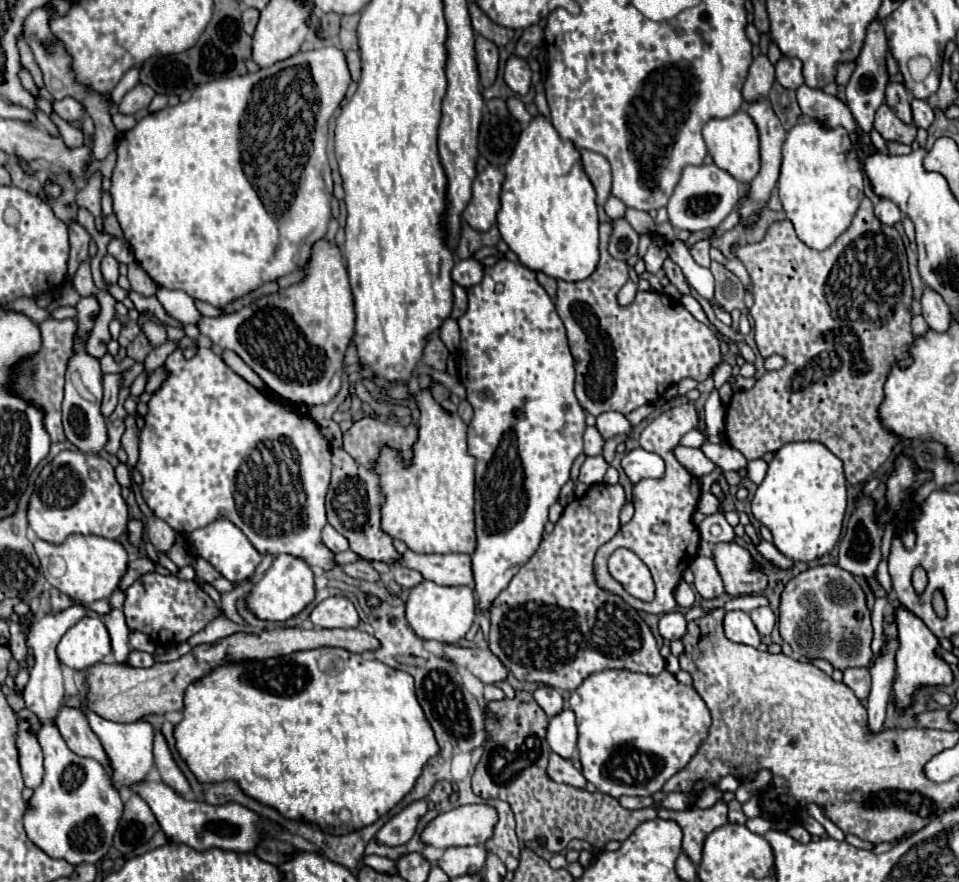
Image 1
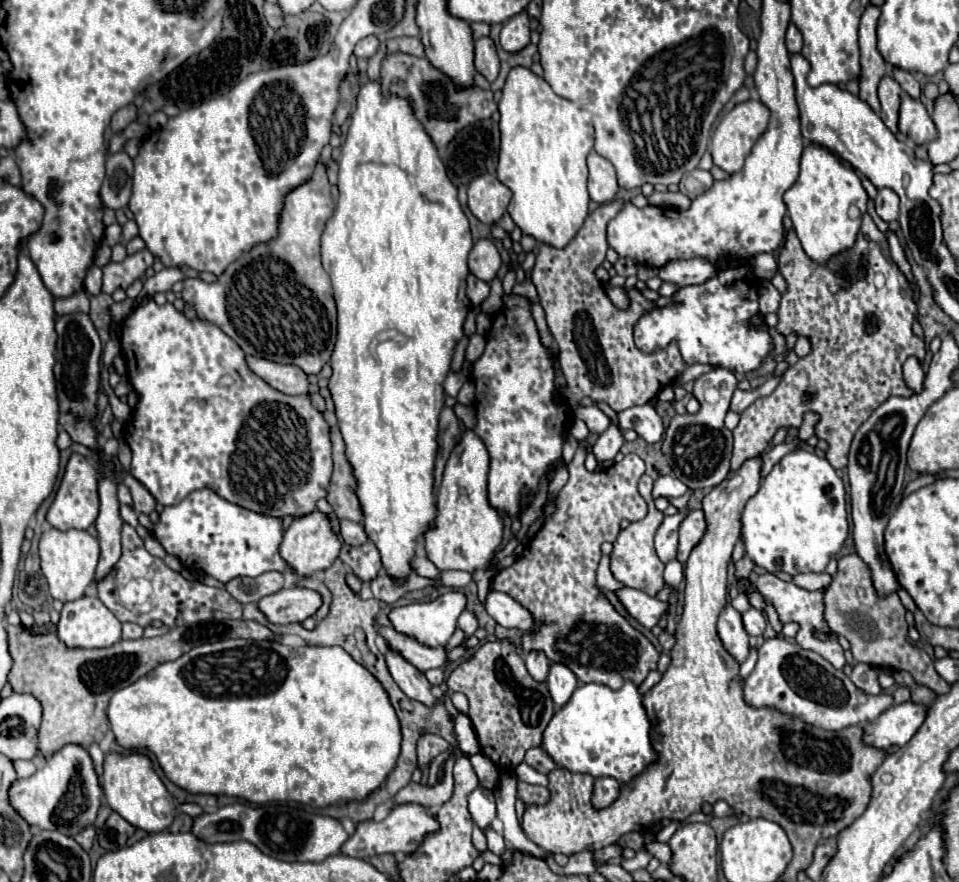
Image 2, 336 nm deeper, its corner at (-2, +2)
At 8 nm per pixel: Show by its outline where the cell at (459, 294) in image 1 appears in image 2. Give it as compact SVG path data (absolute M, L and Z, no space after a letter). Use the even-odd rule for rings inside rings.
M469 274L467 276L467 298L471 300L471 304L479 306L487 296L489 296L489 284Z

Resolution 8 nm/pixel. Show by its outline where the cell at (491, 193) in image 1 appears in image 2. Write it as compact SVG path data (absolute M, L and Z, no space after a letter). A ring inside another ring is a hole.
M485 172L483 176L471 180L467 196L467 206L475 218L479 218L483 224L497 224L503 212L507 210L511 190L505 184L501 184L495 174Z

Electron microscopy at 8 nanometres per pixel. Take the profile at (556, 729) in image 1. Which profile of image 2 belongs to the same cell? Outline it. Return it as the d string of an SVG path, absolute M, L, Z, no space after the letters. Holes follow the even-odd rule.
M553 664L547 676L547 686L555 706L563 708L563 704L567 704L577 688L577 678L565 664Z

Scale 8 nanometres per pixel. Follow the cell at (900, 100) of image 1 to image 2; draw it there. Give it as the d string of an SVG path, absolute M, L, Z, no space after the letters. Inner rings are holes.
M905 92L901 94L901 112L899 112L899 130L907 134L915 144L925 144L937 136L935 124L929 118L925 106L919 100L913 100Z

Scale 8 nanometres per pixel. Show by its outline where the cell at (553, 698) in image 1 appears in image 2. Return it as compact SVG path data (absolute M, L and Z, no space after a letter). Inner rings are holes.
M529 652L525 656L525 664L527 664L527 670L533 676L533 680L539 680L539 682L545 682L547 680L549 660L541 652Z

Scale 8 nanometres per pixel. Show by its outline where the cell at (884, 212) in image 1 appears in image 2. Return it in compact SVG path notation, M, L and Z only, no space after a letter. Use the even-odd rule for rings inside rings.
M889 188L879 190L879 194L875 198L875 210L885 222L897 220L899 218L899 198L897 198L897 194Z

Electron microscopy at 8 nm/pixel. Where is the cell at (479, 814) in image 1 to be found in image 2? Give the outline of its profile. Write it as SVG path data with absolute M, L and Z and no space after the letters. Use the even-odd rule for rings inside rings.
M401 804L393 808L391 814L383 822L361 822L357 826L357 832L343 844L341 852L351 858L361 858L361 860L369 860L371 856L387 854L387 852L395 856L401 856L401 854L407 856L415 852L415 848L419 848L419 844L423 842L423 836L431 832L439 832L439 820L435 820L435 816L425 806Z

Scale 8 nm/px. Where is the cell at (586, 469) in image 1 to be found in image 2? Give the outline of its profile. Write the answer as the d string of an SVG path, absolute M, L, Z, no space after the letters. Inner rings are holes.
M611 424L611 426L597 438L597 442L593 444L591 452L595 454L595 460L601 464L601 462L607 462L607 460L613 460L615 454L619 452L621 444L623 444L623 432L621 432L615 424Z

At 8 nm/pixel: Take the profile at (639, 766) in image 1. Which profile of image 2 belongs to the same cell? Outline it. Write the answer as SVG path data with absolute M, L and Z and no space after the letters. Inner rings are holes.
M627 680L619 690L605 684L581 684L571 700L553 714L541 748L559 768L585 772L593 778L615 778L619 784L629 784L659 760L651 744L651 720L633 680Z

